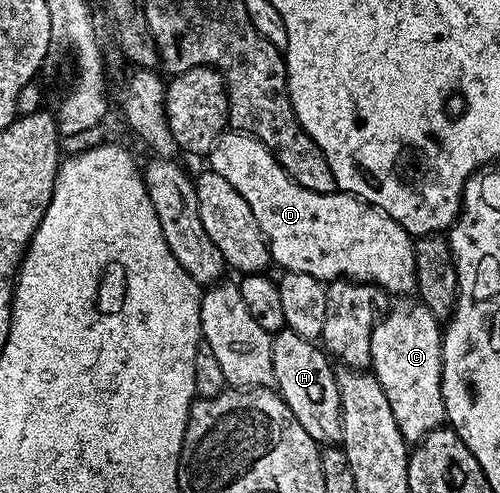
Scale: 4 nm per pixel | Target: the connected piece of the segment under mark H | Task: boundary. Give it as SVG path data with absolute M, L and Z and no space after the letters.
M282 330L276 333L271 340L271 366L273 367L275 391L283 398L283 402L287 402L291 414L295 414L295 422L299 422L299 426L303 426L303 430L307 430L307 434L311 434L311 438L318 446L340 445L343 434L341 395L337 385L337 374L330 357L314 341L299 338L299 334Z

